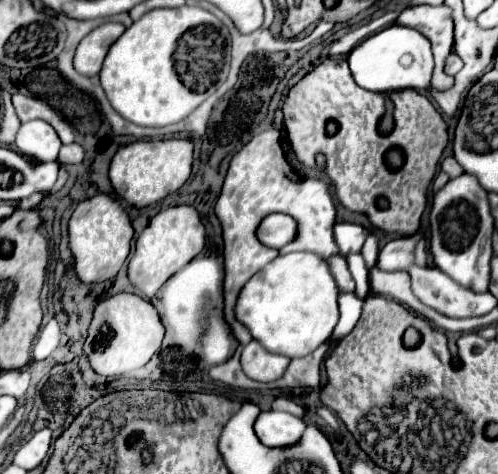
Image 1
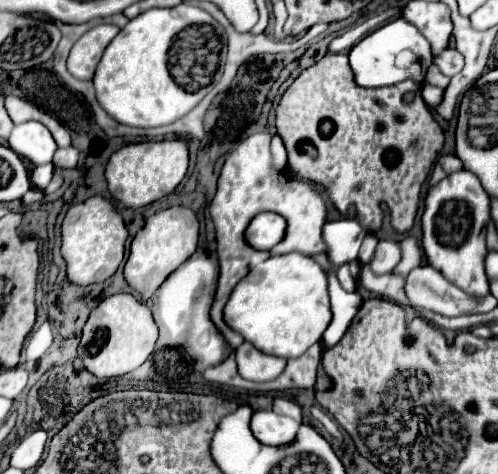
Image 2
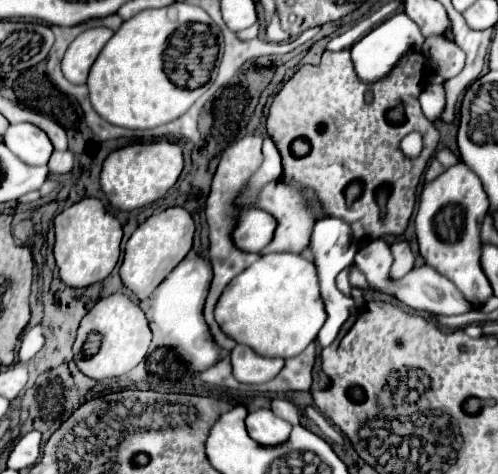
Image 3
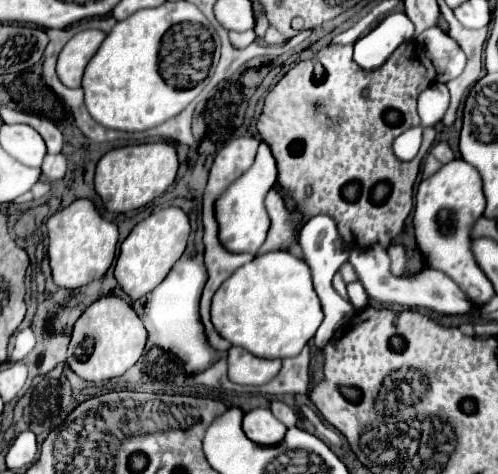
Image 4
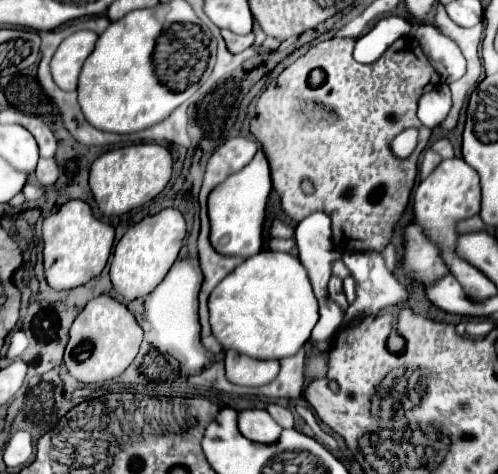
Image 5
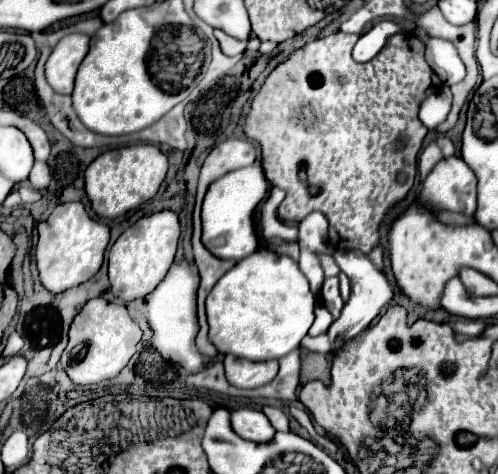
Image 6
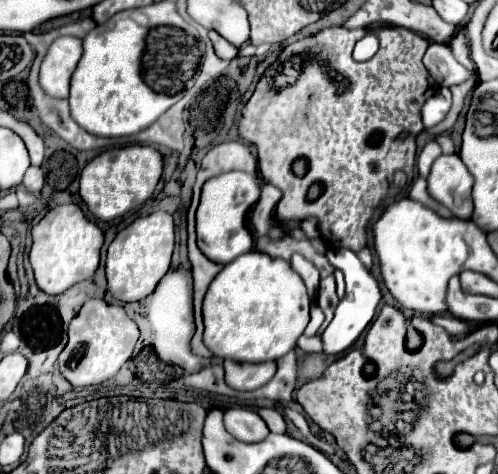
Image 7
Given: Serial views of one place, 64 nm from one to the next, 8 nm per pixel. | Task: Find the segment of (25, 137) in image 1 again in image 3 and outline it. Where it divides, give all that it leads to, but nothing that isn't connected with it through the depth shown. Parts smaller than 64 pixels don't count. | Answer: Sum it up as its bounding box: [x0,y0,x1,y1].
[4,124,52,166]

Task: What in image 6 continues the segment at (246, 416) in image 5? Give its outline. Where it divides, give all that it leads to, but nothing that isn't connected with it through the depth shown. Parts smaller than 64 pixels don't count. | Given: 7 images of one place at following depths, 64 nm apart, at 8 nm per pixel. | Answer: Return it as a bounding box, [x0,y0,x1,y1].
[230,408,274,442]

